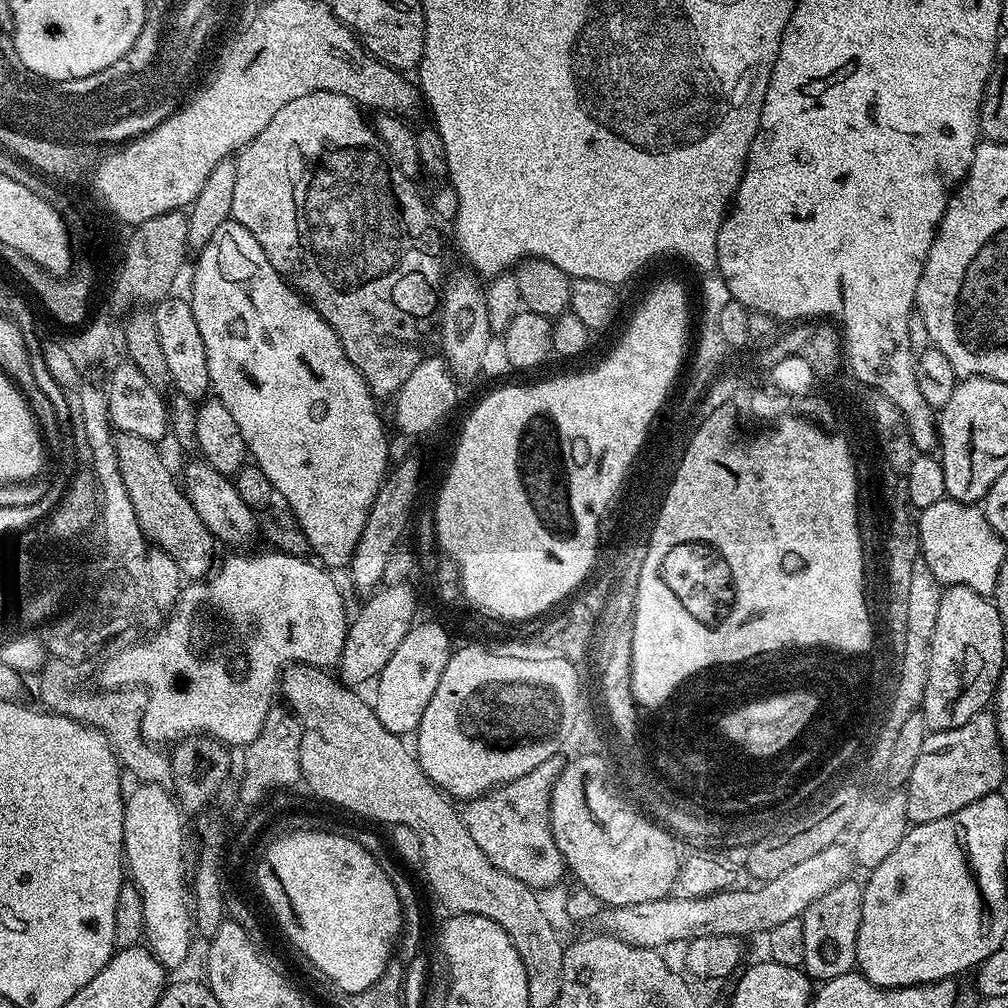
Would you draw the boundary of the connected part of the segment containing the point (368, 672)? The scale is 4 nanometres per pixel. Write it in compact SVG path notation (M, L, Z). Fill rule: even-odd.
M395 582L387 588L381 587L367 597L368 600L360 608L360 613L351 617L346 634L346 642L342 646L342 654L338 665L338 676L345 685L360 686L375 681L380 671L390 662L394 650L402 646L402 638L412 628L416 616L416 600L407 583Z

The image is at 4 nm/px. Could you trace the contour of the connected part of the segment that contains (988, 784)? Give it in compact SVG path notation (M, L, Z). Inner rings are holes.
M985 710L974 714L966 726L954 730L933 732L922 742L918 762L906 785L906 810L912 824L934 822L946 818L970 802L995 792L1004 780L1006 753L1000 749L996 717Z

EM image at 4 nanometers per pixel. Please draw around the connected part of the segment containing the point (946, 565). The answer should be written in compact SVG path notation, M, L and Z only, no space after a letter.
M942 499L919 513L919 544L925 566L941 586L966 586L991 597L996 591L998 570L1006 562L1006 542L990 526L980 506Z

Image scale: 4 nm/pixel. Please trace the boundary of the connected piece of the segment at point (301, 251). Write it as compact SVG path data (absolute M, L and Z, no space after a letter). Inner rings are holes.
M309 90L302 98L294 98L294 102L289 102L287 106L282 106L270 122L266 122L266 130L256 132L253 140L248 145L239 149L235 157L238 178L234 181L234 206L232 207L231 219L237 224L246 226L250 234L262 246L270 266L278 270L282 280L288 281L313 308L316 313L327 322L338 334L338 342L342 342L342 350L346 350L346 358L354 362L358 374L368 383L373 397L380 396L395 397L396 393L414 374L414 366L418 366L422 359L420 351L424 348L424 339L428 336L428 331L433 331L434 317L441 307L440 275L444 268L440 265L440 232L432 225L434 212L431 207L424 205L424 200L420 197L420 192L415 188L413 181L406 175L392 159L388 157L388 151L384 149L378 137L376 137L375 127L371 123L364 121L365 113L359 104L342 94L333 92L314 92Z

